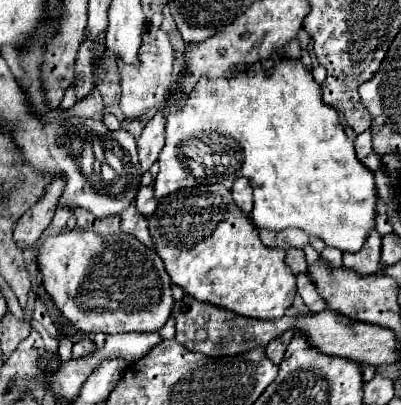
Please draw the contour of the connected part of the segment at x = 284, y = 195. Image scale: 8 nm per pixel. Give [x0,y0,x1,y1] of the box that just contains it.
[154,54,376,252]

